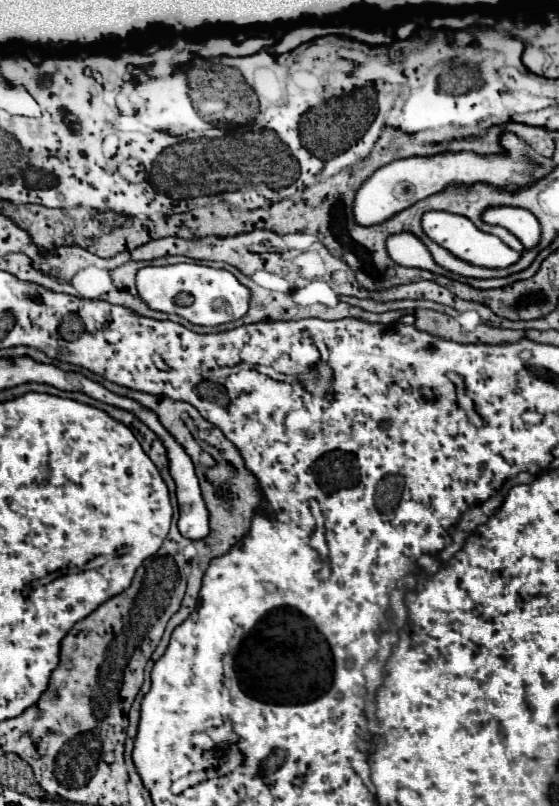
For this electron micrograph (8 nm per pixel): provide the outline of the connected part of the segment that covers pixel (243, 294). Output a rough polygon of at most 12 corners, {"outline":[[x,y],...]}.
{"outline":[[202,264],[146,266],[148,308],[218,326],[246,314],[250,290]]}

